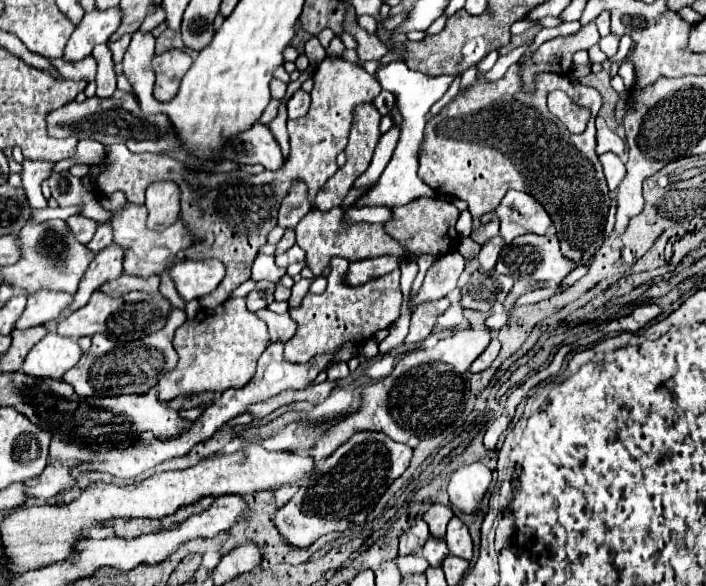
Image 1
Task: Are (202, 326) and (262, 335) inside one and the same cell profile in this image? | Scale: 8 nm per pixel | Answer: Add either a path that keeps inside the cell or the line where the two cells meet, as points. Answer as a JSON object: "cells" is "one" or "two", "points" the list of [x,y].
{"cells":"one","points":[[216,332]]}

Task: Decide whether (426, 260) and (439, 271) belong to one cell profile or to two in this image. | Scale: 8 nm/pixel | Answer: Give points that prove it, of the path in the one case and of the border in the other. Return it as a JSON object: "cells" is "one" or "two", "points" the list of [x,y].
{"cells":"two","points":[[414,309],[412,300],[414,300],[416,292],[420,290],[420,286],[422,286],[422,282],[426,278],[426,272],[434,264],[435,259]]}

